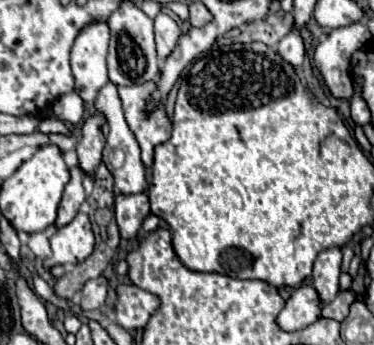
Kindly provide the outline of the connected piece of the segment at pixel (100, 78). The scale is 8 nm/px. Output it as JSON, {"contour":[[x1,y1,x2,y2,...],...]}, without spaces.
{"contour":[[91,22,75,38,75,44,71,50,75,92,83,98,87,106,93,104,97,90,109,82,107,50,109,50,107,22]]}

